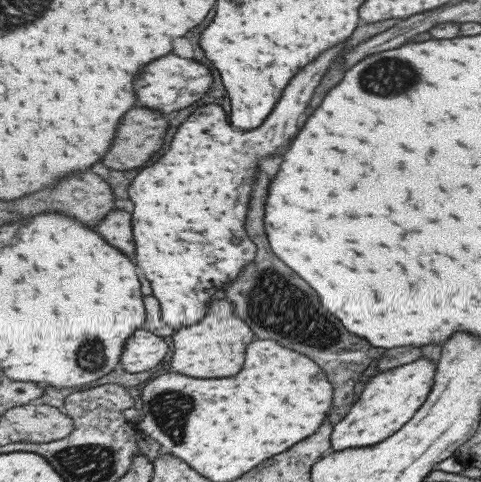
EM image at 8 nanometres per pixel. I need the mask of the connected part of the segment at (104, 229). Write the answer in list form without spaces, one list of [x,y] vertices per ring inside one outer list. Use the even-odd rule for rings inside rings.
[[[117,210],[117,212],[109,214],[109,218],[105,218],[105,222],[101,222],[99,232],[111,246],[117,246],[125,254],[129,254],[129,258],[133,258],[133,260],[137,258],[131,214],[127,214],[125,210]]]

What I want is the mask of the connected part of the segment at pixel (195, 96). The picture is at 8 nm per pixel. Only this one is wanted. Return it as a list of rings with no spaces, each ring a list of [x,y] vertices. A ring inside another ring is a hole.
[[[169,54],[165,58],[159,58],[157,62],[153,62],[153,66],[149,66],[149,70],[145,70],[145,74],[141,74],[141,78],[137,78],[137,94],[141,94],[141,104],[149,106],[153,110],[163,110],[163,112],[173,112],[173,110],[181,110],[187,108],[191,104],[195,104],[197,100],[205,98],[209,88],[213,86],[213,74],[211,68],[197,62],[197,60],[189,60],[189,58],[181,58],[177,54]]]

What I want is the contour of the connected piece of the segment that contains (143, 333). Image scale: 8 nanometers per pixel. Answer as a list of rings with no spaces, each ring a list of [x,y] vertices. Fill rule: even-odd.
[[[139,329],[138,332],[127,342],[125,346],[124,358],[121,367],[129,373],[139,374],[147,372],[155,366],[159,366],[167,358],[167,340],[160,335],[153,334],[146,329]]]

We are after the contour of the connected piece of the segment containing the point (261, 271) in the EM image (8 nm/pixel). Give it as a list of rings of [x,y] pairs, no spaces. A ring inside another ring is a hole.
[[[261,172],[261,178],[257,180],[257,194],[253,194],[253,214],[249,216],[249,234],[253,234],[253,240],[259,246],[257,266],[249,266],[245,274],[225,290],[227,296],[237,302],[237,314],[257,330],[257,338],[263,340],[277,340],[283,346],[289,346],[307,358],[313,358],[313,362],[321,362],[321,370],[333,378],[333,386],[337,386],[337,410],[329,414],[329,422],[339,422],[351,402],[353,402],[353,388],[357,378],[373,362],[371,352],[377,350],[371,348],[363,338],[357,338],[353,334],[347,334],[347,330],[339,324],[333,314],[325,314],[325,308],[321,306],[317,294],[305,284],[305,280],[291,270],[281,258],[275,256],[271,242],[267,238],[265,230],[265,204],[269,198],[269,176]],[[265,306],[265,308],[261,308]],[[347,348],[349,348],[349,376],[347,376]]]

